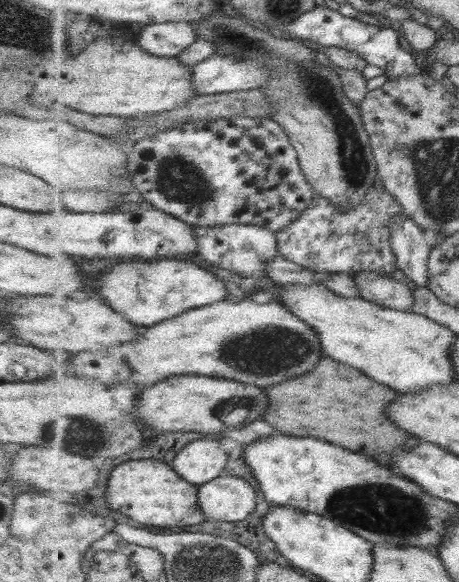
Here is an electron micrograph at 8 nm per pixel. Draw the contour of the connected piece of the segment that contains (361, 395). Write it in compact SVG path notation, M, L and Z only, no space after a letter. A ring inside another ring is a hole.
M328 356L319 362L315 368L316 372L310 371L306 375L298 376L296 380L286 380L284 384L274 384L264 388L272 400L272 408L263 418L276 426L280 433L288 436L310 437L316 436L320 440L331 442L332 444L344 444L344 448L352 449L354 452L370 456L384 465L391 463L393 452L396 446L411 449L412 446L418 446L422 440L414 437L410 432L406 432L399 425L394 424L394 420L387 415L386 406L391 406L390 402L396 400L400 394L388 384L380 384L372 377L366 376L360 369L352 365L341 363Z

